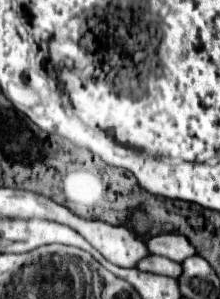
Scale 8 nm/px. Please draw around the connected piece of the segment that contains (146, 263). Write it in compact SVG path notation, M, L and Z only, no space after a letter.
M148 255L146 259L138 261L136 269L156 273L156 275L166 275L166 277L178 277L182 273L182 267L178 263L174 263L166 257L158 257L158 255Z

